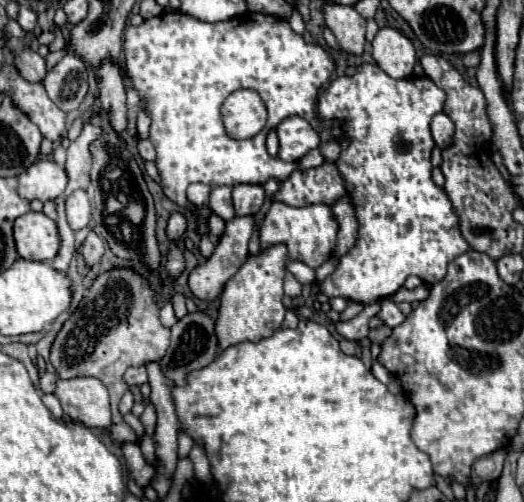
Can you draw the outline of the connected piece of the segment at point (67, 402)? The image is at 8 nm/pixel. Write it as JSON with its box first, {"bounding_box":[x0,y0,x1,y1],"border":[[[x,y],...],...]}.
{"bounding_box":[56,378,112,428],"border":[[[96,378],[58,380],[56,382],[56,396],[60,398],[64,414],[68,414],[74,422],[82,422],[88,428],[110,428],[112,416],[110,416],[108,390],[100,380],[96,380]]]}

